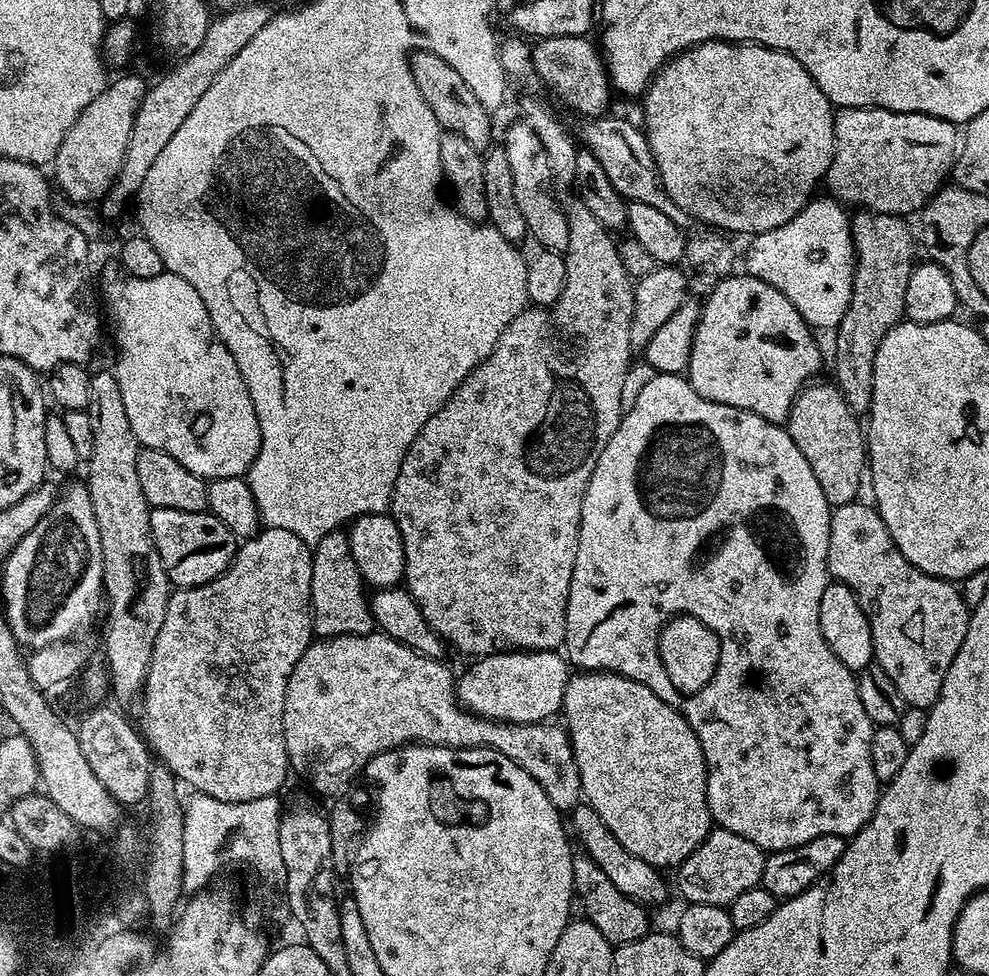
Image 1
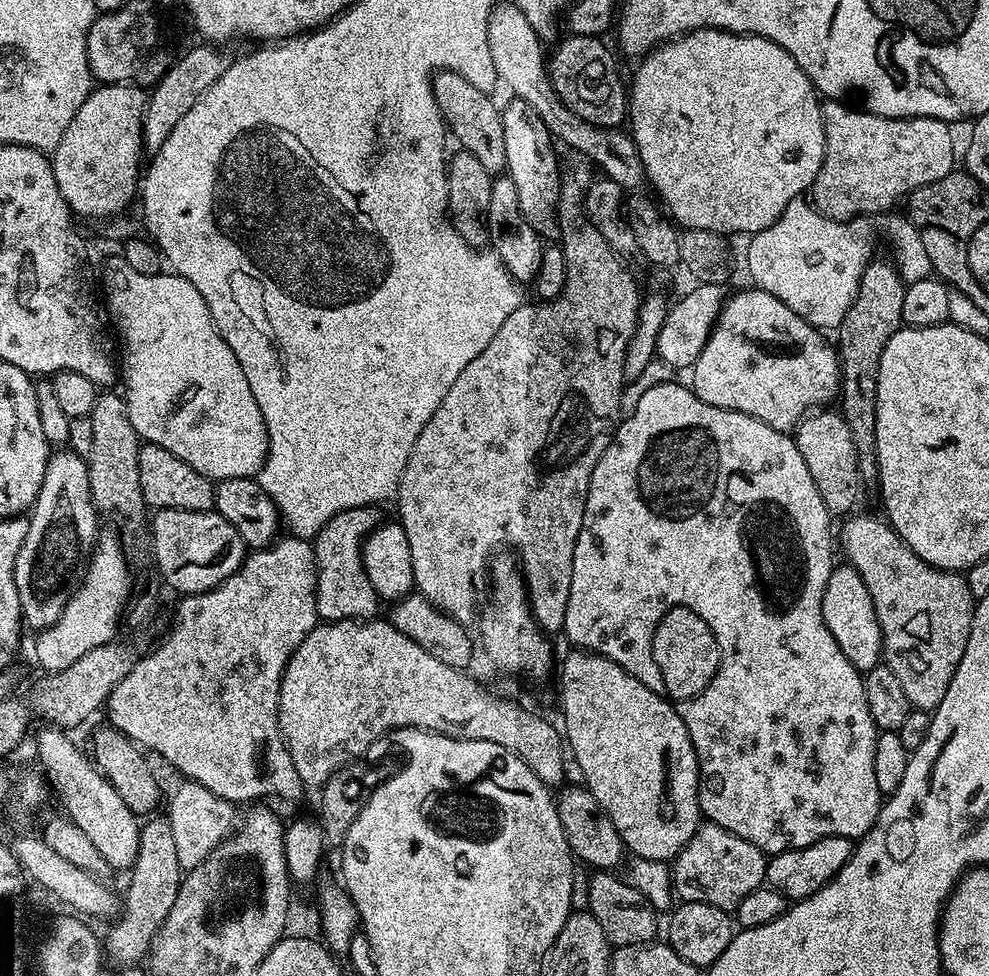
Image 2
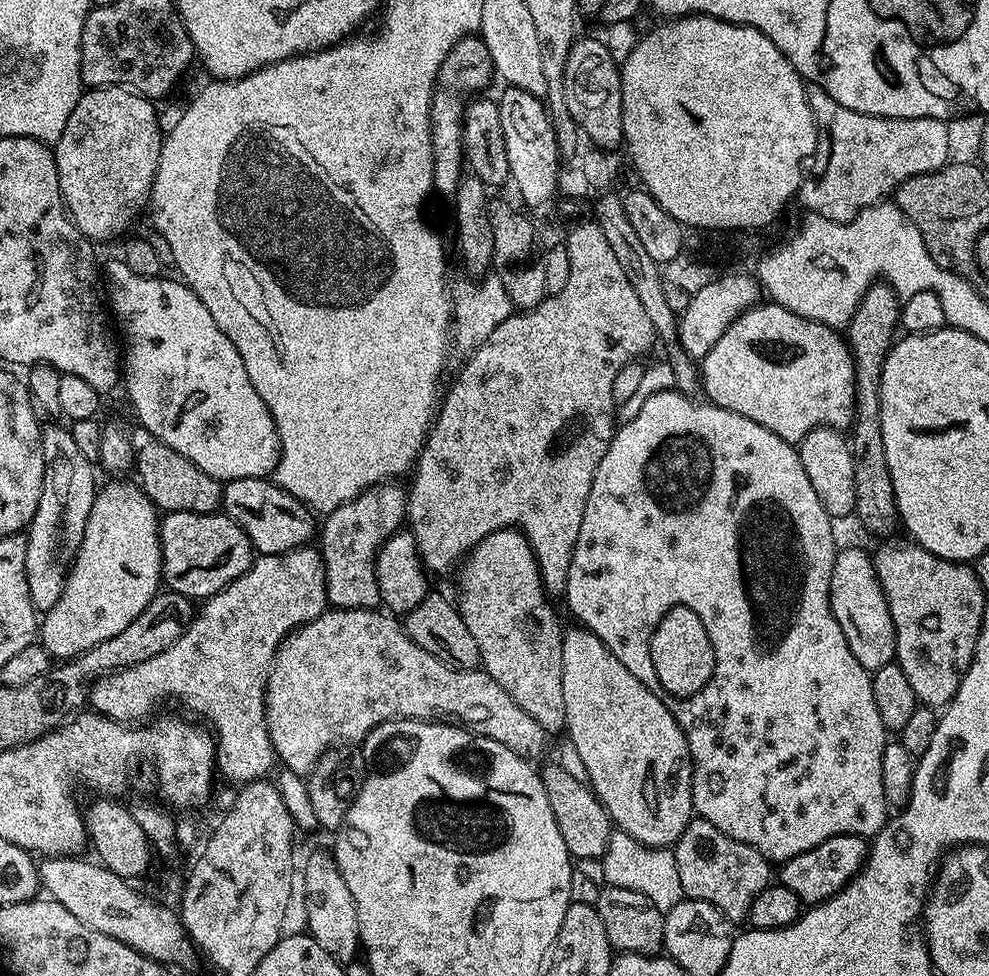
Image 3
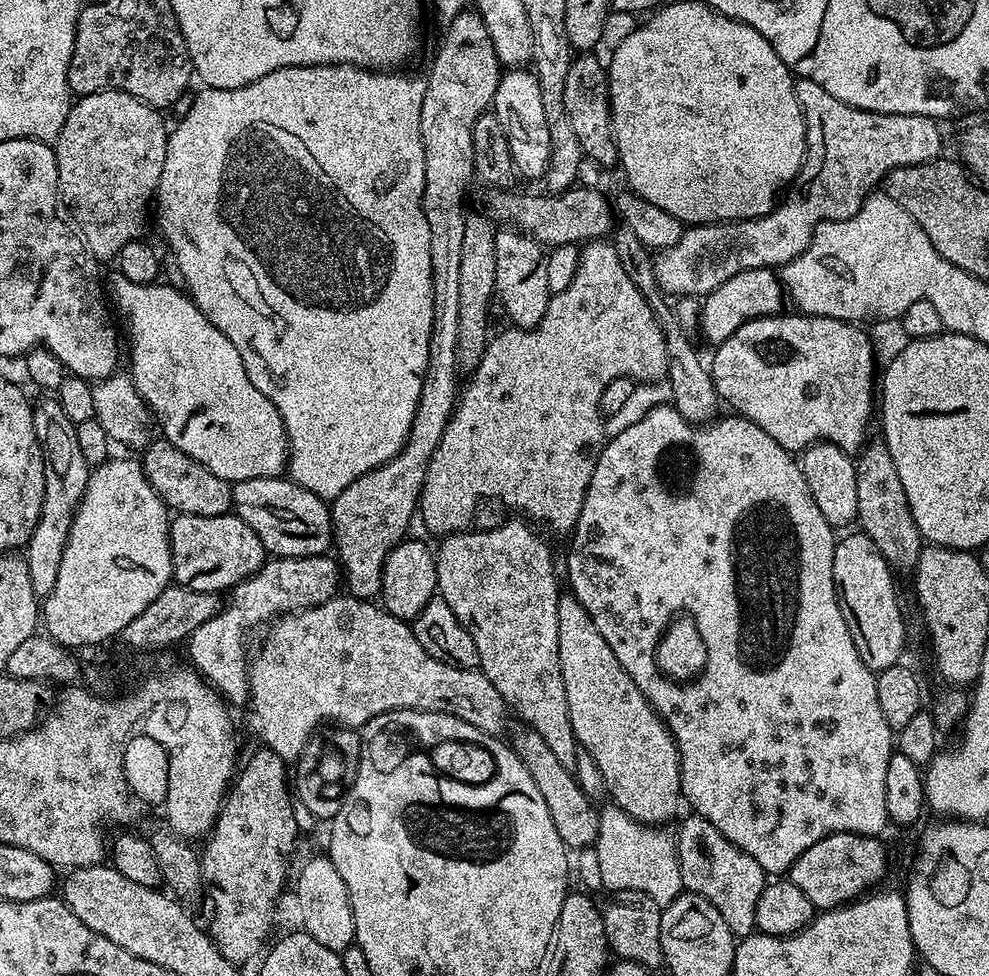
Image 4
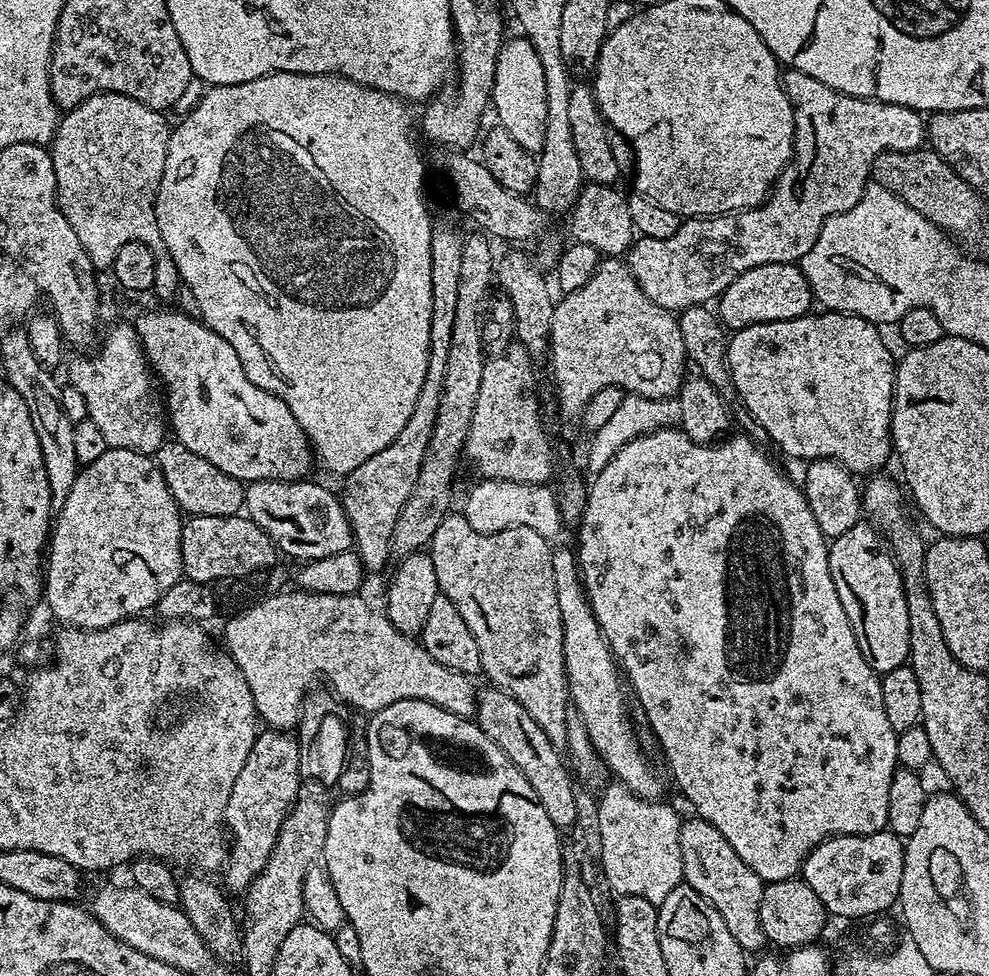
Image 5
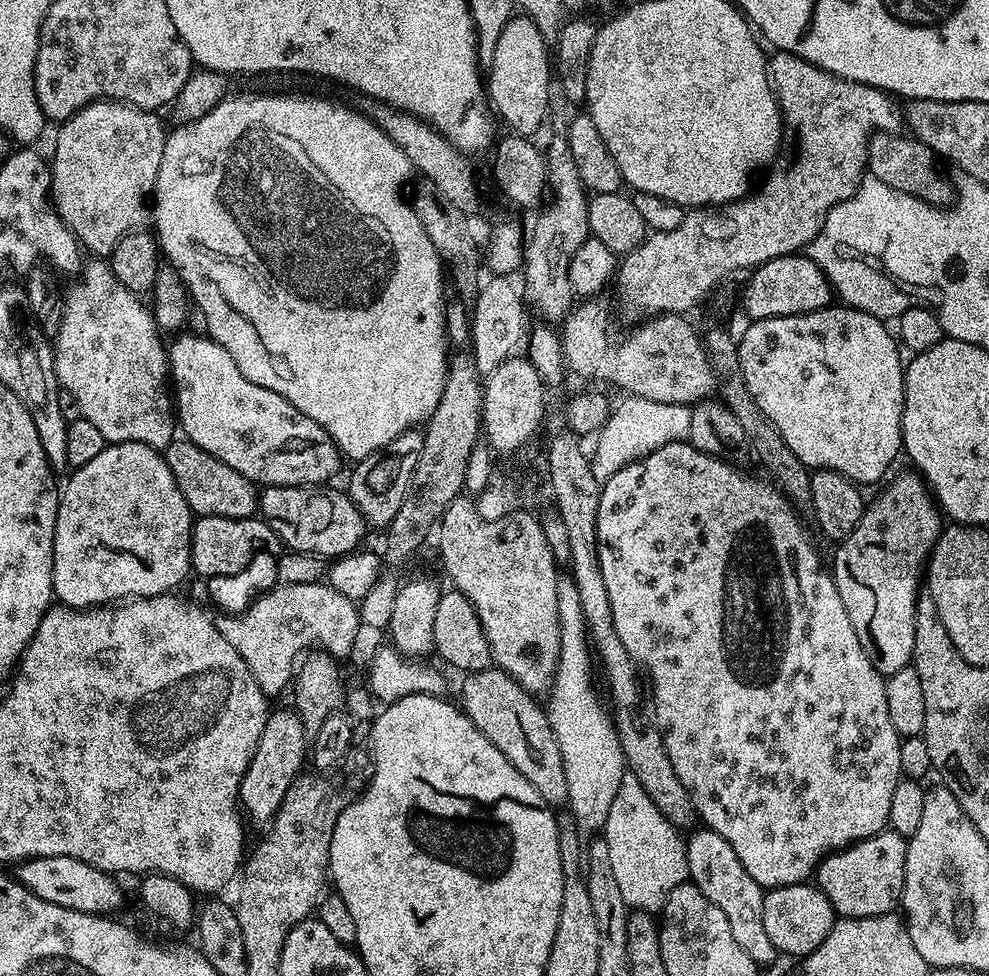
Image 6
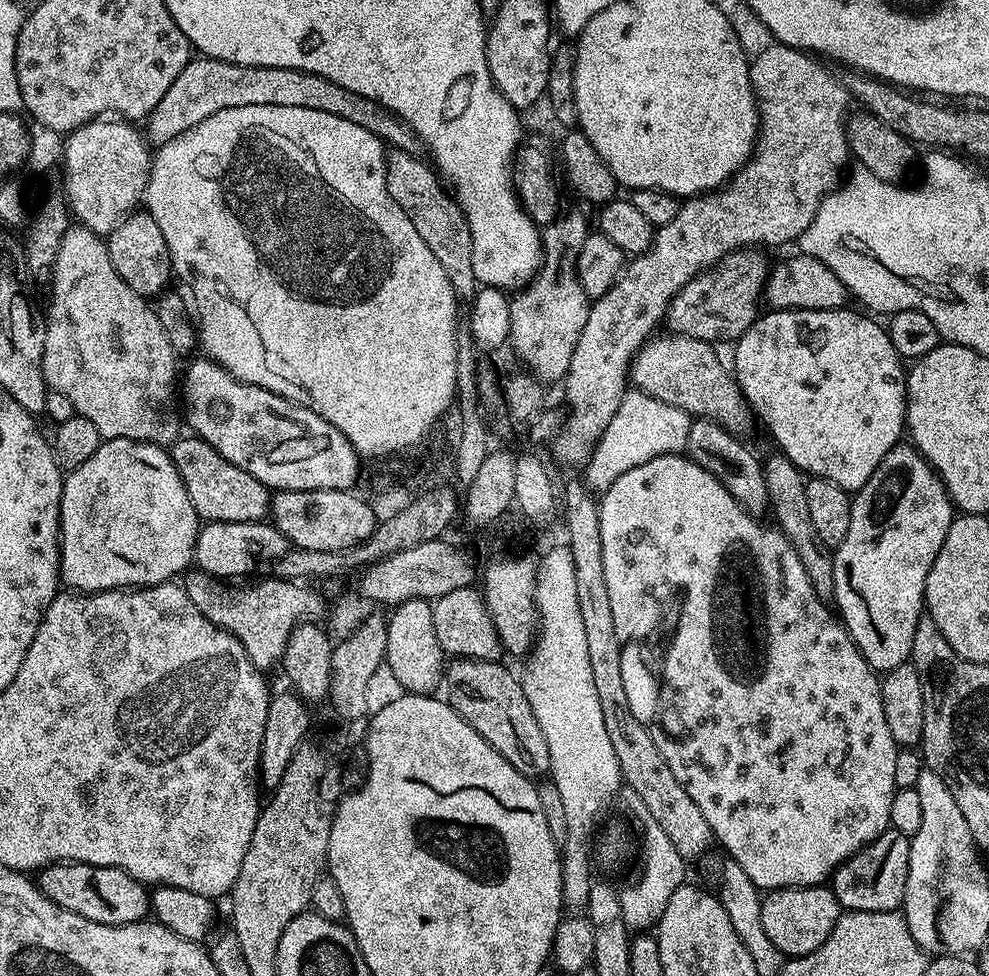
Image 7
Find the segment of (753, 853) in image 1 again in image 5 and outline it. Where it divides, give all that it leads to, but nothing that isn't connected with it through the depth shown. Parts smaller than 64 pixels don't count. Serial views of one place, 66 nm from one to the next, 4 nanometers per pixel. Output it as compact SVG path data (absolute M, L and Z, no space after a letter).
M691 819L681 823L678 834L678 842L682 845L683 883L698 890L698 894L702 894L702 898L706 898L706 902L710 902L710 906L722 914L722 922L726 922L734 942L738 942L745 953L759 953L759 948L768 944L760 917L766 881L758 878L758 874L754 874L754 870L750 870L750 866L738 858L734 846L730 846L730 842L726 842L726 838L722 838L722 834L710 822Z

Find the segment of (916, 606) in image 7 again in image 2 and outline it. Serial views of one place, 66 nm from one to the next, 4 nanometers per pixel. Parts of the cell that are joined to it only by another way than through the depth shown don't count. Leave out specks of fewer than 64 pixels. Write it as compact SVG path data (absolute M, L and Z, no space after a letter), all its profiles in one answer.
M844 562L833 567L830 582L826 582L826 594L822 594L822 618L834 634L834 642L846 654L849 662L860 673L870 671L873 666L881 663L884 655L884 639L882 626L878 622L878 614L874 614L874 602L870 598L870 590L866 590L866 582L851 564Z

